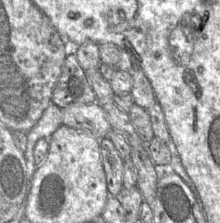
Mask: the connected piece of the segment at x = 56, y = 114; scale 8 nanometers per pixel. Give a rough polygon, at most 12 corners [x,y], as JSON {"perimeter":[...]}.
{"perimeter":[[50,103],[26,133],[28,186],[37,166],[34,146],[62,124],[62,109]]}

